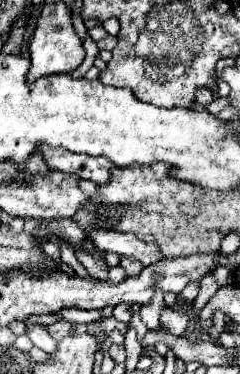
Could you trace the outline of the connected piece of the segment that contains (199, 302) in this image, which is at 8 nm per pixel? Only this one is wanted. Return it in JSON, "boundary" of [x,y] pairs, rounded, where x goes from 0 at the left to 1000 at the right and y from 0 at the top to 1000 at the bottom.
{"boundary":[[[871,730],[846,741],[846,746],[833,751],[833,759],[829,786],[813,805],[800,810],[800,832],[817,850],[829,842],[825,834],[850,824],[875,794],[917,770],[883,730]]]}

